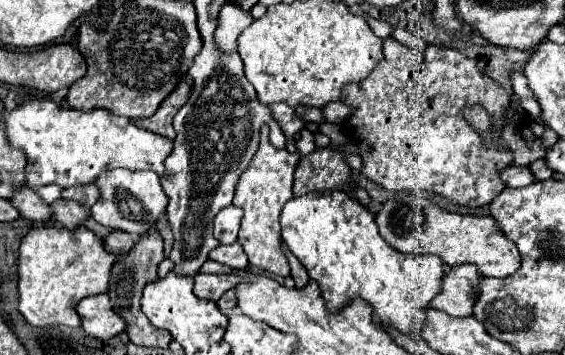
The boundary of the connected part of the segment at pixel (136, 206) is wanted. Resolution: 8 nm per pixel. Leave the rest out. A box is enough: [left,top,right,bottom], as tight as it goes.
[91,169,167,235]

